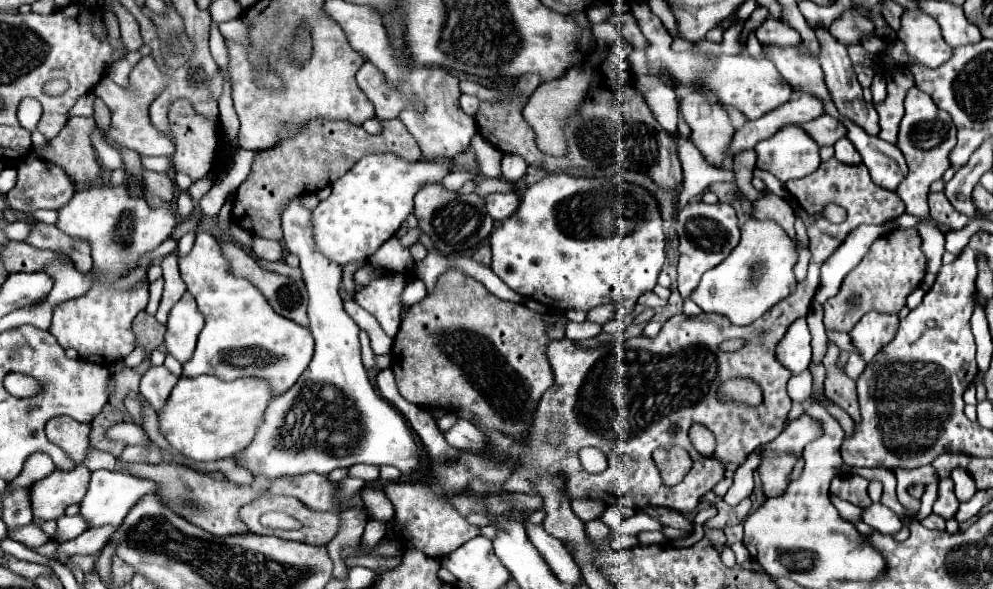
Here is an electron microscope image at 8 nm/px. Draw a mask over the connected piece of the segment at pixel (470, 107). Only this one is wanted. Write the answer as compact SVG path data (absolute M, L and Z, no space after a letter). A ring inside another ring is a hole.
M460 95L460 107L464 109L464 113L470 113L472 117L478 111L478 97L474 95Z

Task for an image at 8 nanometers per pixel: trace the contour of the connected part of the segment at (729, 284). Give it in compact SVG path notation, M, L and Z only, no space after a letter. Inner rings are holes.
M748 219L740 229L742 239L734 253L726 257L718 269L704 273L698 289L690 295L690 299L706 313L722 313L734 325L750 325L772 305L794 291L796 277L792 269L796 263L796 249L790 237L778 229L774 221Z

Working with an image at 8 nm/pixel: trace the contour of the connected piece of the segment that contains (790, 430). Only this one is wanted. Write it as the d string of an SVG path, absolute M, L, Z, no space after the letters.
M802 413L800 417L792 419L786 429L780 433L780 435L774 440L760 445L760 455L762 455L762 463L756 467L760 479L762 479L762 487L764 487L764 495L766 497L780 497L786 493L786 487L790 485L790 475L792 475L792 469L796 465L796 461L802 457L802 449L818 439L822 435L820 423L814 421L808 413Z

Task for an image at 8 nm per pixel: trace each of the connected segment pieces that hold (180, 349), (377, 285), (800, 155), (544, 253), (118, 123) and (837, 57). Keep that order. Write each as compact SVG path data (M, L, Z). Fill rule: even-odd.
M184 293L168 315L166 351L180 363L186 363L194 355L196 339L202 331L202 325L204 321L198 313L194 297L190 293Z
M384 273L372 279L356 293L356 303L374 315L388 337L394 337L400 327L400 293L408 279L402 273Z
M792 125L780 129L774 137L760 141L754 151L758 155L756 167L770 171L782 183L814 173L820 165L818 143L806 137L800 127Z
M566 173L546 175L522 195L518 211L490 235L492 271L516 293L544 307L590 311L604 303L618 305L618 319L634 311L636 299L652 291L664 265L666 235L656 197L640 185L608 177L572 177Z
M142 57L136 63L136 67L130 71L128 88L117 86L109 81L108 77L103 77L99 81L93 92L104 101L112 113L110 137L114 139L114 143L118 143L120 147L134 149L140 155L172 155L174 153L174 143L162 131L158 131L148 117L148 107L158 97L158 93L164 89L164 85L166 85L166 77L158 69L152 57Z
M816 29L816 35L820 39L820 45L822 45L822 51L820 51L820 65L822 65L822 71L826 75L826 85L830 89L830 95L834 97L834 103L838 107L838 111L848 117L850 121L858 123L862 129L866 129L866 133L870 135L878 135L880 127L878 127L878 113L874 109L874 105L868 105L862 97L862 87L852 71L852 61L846 53L846 47L838 45L838 41L834 41L834 37L830 37L828 29Z

